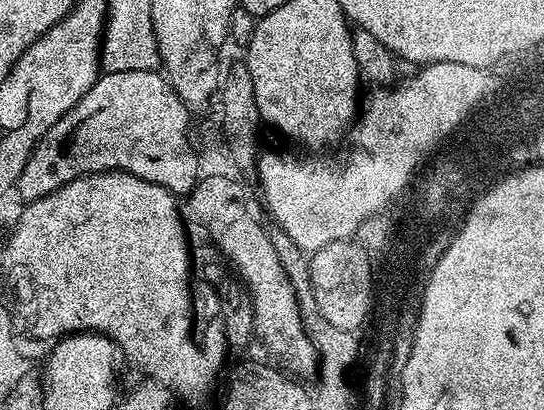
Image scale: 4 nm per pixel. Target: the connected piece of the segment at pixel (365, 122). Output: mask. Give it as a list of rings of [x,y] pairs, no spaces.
[[[433,63],[416,68],[412,77],[396,80],[390,87],[372,88],[372,93],[362,98],[357,124],[349,133],[352,149],[344,161],[322,161],[319,155],[286,157],[283,153],[264,152],[258,158],[257,176],[263,205],[276,221],[275,225],[306,255],[328,248],[334,241],[354,238],[364,223],[391,203],[387,199],[391,198],[391,173],[411,173],[411,165],[415,165],[415,161],[419,161],[419,157],[476,104],[487,86],[483,73],[477,69],[461,63]]]

